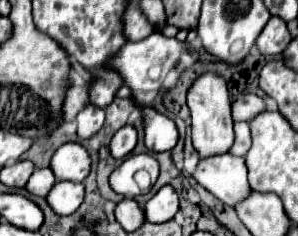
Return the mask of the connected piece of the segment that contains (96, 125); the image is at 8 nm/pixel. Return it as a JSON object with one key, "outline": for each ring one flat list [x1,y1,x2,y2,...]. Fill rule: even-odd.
{"outline":[[87,103,87,105,79,111,79,115,75,117,77,135,79,135,81,139,87,139,87,137,95,135,95,133,101,129,103,121,105,121,105,109,101,109,101,107,93,105,93,103]]}

